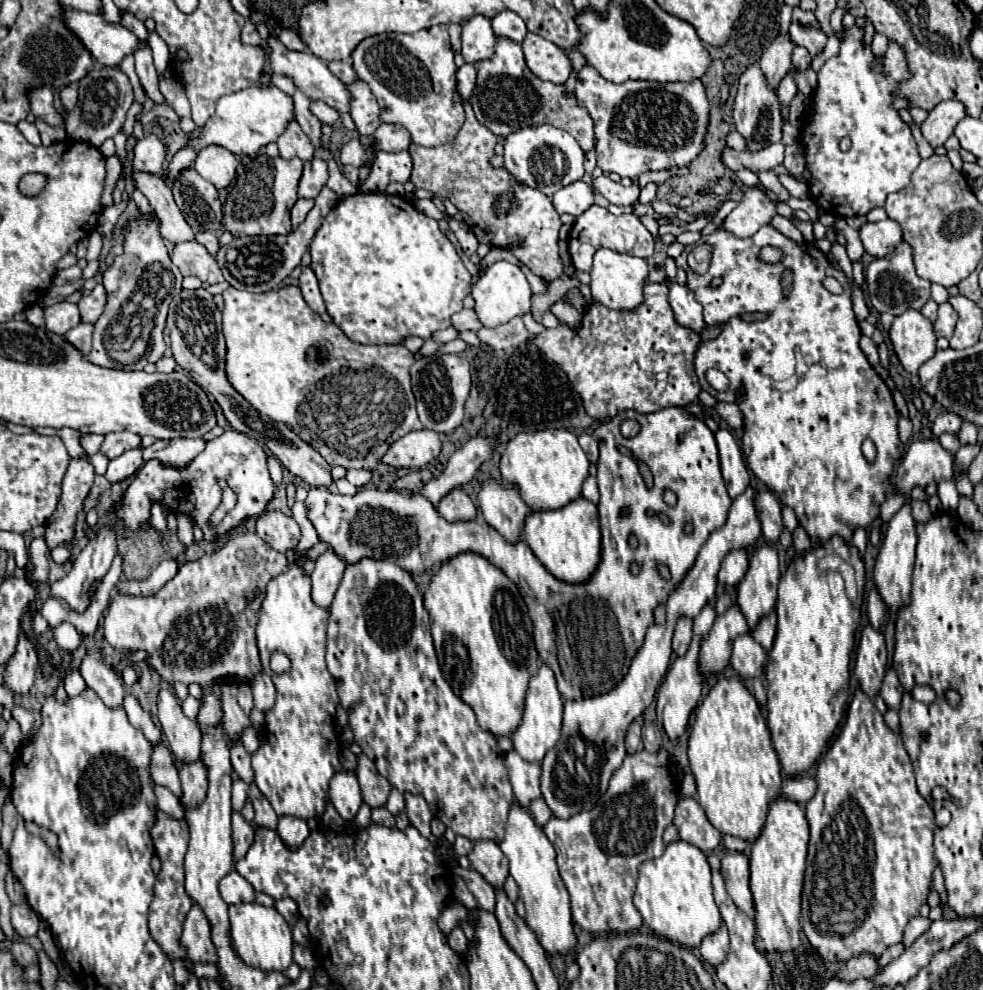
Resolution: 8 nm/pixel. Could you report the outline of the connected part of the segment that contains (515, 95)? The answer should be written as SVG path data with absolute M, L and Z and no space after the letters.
M498 37L494 57L478 63L478 79L470 103L476 119L498 137L508 137L524 127L550 123L558 129L570 131L584 153L594 149L594 121L590 113L578 105L574 93L566 95L564 85L540 81L532 71L528 71L522 47L510 39Z

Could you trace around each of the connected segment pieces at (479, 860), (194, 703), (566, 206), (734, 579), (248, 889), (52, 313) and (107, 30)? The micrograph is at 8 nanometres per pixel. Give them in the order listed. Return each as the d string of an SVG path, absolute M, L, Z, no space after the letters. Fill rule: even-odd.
M476 841L476 843L474 843L474 851L468 855L468 859L470 859L472 867L474 867L492 887L502 889L502 885L504 885L504 881L506 881L506 877L508 877L508 861L506 861L504 853L500 851L500 847L498 847L494 841Z
M188 695L188 697L182 701L182 709L184 709L186 717L190 717L190 719L196 719L196 715L198 715L198 709L200 709L200 701L198 701L198 699L194 699L192 695Z
M574 181L556 193L552 197L552 203L560 215L568 213L578 217L594 205L594 191L584 181Z
M732 549L722 565L720 565L720 573L718 573L718 585L732 589L738 585L738 581L742 581L744 573L748 569L748 553L746 549Z
M234 869L220 881L220 895L222 895L222 899L228 905L254 901L252 885L238 871L234 871Z
M62 301L44 309L44 321L46 321L48 331L56 335L64 335L66 331L70 331L72 327L80 323L80 313L76 305Z
M66 9L68 29L78 33L78 39L102 65L118 65L126 55L132 55L144 41L120 23L108 23L98 13Z

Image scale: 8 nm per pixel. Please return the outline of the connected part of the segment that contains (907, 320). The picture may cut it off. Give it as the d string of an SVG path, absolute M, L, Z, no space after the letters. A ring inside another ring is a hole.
M914 309L898 315L890 327L890 341L902 367L916 375L920 365L926 363L936 351L936 335L932 323Z

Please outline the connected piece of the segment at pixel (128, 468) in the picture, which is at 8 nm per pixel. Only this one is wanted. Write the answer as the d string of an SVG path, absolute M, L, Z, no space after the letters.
M130 449L130 451L124 451L120 457L112 459L108 463L108 471L106 471L106 479L110 483L116 483L116 481L122 481L130 475L134 475L140 465L142 465L142 449Z

